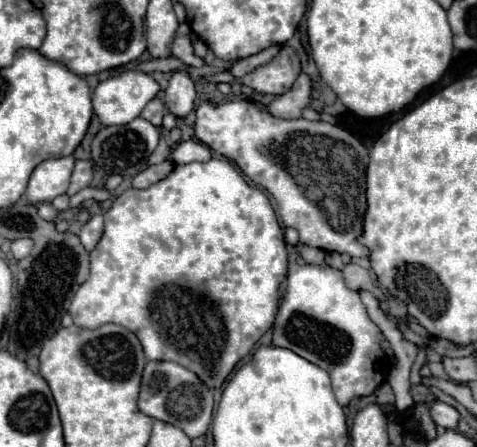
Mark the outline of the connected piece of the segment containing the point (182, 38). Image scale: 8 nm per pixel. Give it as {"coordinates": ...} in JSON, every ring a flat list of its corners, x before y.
{"coordinates":[[181,23,177,33,175,33,175,39,171,43,171,55,177,57,179,61,183,61,185,65,191,65,191,67,199,67,203,65,203,61,193,53,193,47,191,47,191,39,189,39,189,25,187,23]]}

